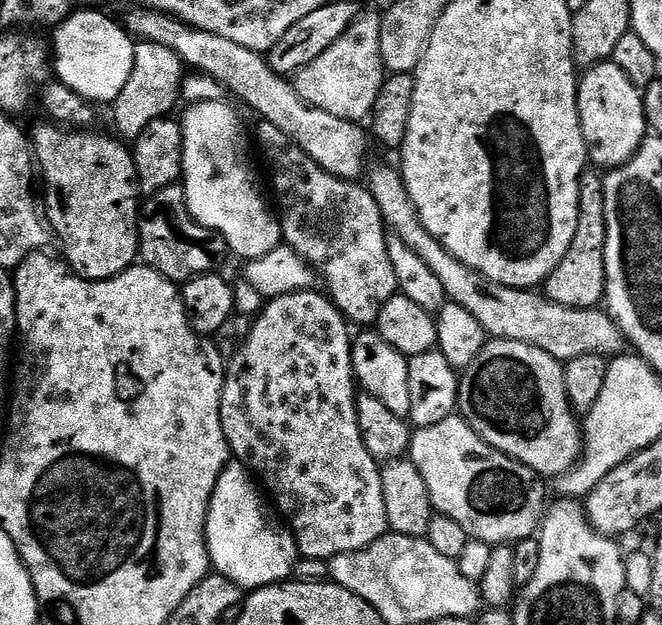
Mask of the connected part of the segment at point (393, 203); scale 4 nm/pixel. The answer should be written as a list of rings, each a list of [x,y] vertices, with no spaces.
[[[395,167],[378,169],[370,183],[370,191],[374,202],[378,202],[387,231],[406,242],[406,246],[410,246],[410,250],[430,266],[432,273],[442,281],[442,290],[446,290],[449,301],[470,310],[470,314],[482,322],[489,337],[538,346],[538,350],[546,350],[546,354],[561,362],[595,352],[611,358],[625,351],[624,334],[607,311],[554,304],[539,291],[502,286],[458,262],[458,258],[454,258],[454,254],[450,254],[450,250],[446,250],[446,246],[442,246],[442,242],[422,226],[422,218],[406,190],[406,182]]]

